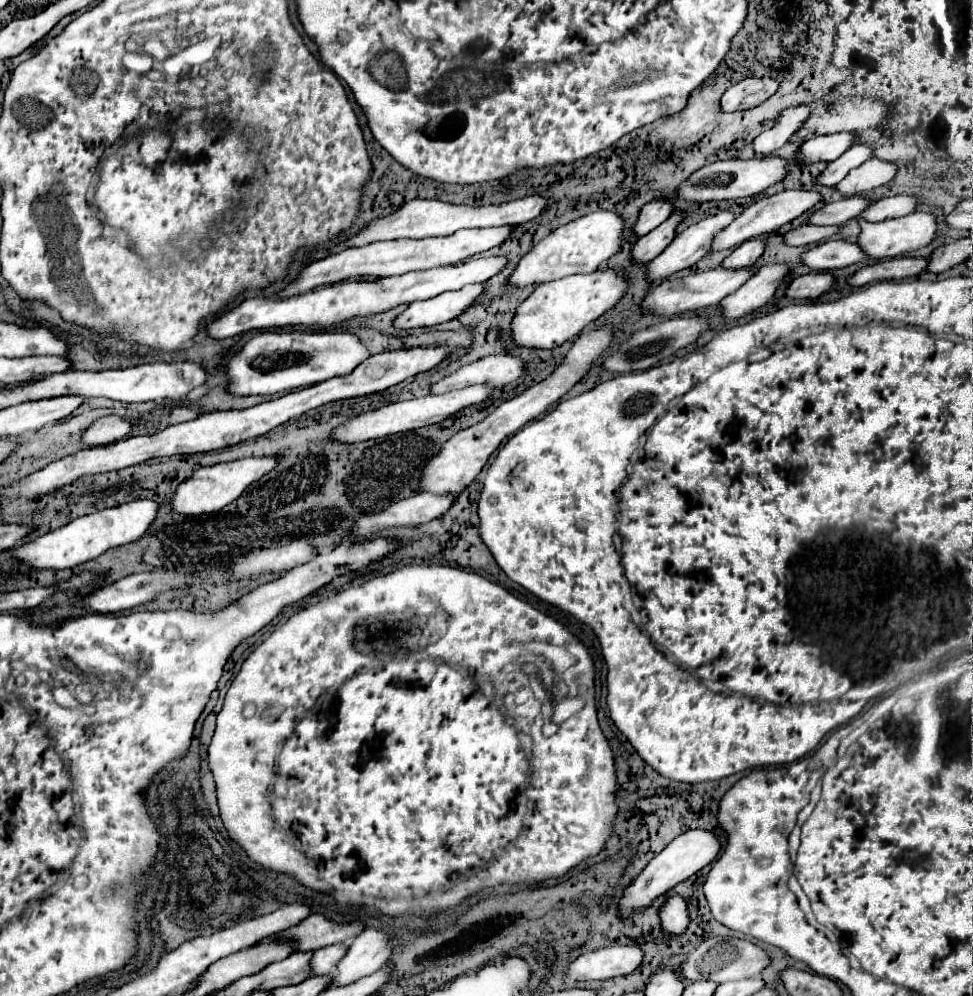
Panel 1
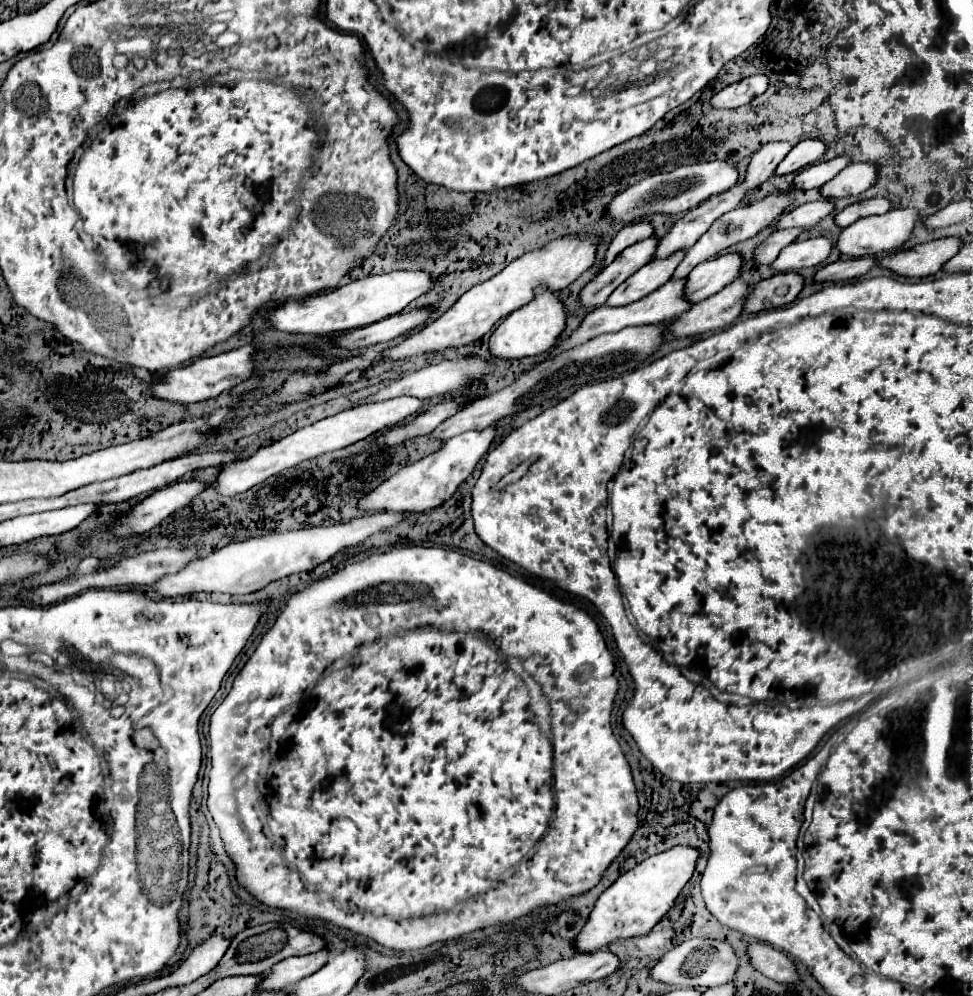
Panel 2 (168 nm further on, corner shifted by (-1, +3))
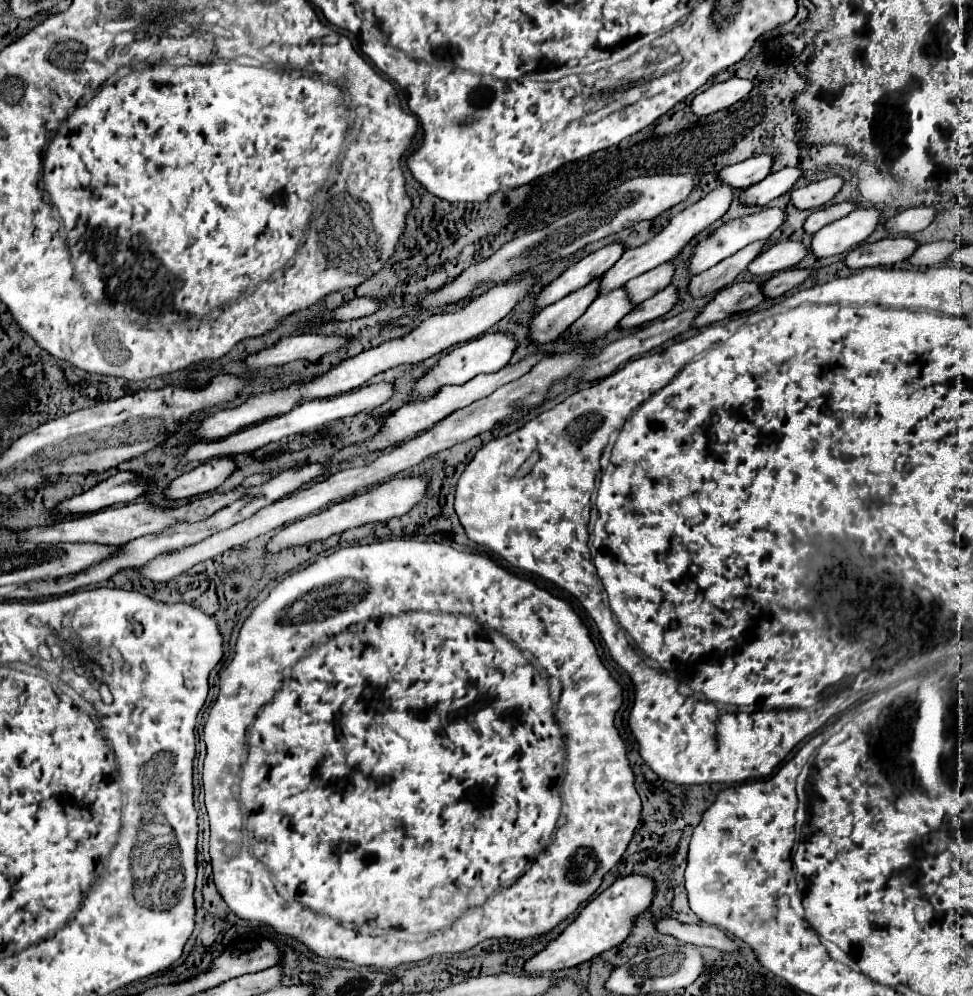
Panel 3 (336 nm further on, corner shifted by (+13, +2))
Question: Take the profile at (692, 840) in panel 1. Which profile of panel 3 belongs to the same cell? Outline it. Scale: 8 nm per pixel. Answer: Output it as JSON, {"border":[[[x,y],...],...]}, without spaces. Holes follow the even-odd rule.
{"border":[[[644,874],[620,876],[618,880],[614,880],[612,886],[608,886],[590,904],[586,904],[556,940],[548,942],[548,946],[542,952],[530,958],[526,962],[526,970],[528,972],[558,972],[558,970],[588,962],[594,956],[622,944],[630,936],[636,918],[642,916],[650,908],[654,894],[656,894],[656,882],[650,876],[644,876]]]}

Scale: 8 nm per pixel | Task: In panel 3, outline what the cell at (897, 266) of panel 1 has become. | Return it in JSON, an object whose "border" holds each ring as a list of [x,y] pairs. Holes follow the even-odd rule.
{"border":[[[794,268],[794,270],[786,270],[786,272],[780,272],[776,276],[772,276],[768,282],[762,284],[762,290],[768,298],[778,298],[778,296],[784,296],[786,292],[790,292],[792,288],[800,286],[806,278],[810,278],[816,270],[800,270],[800,268]]]}

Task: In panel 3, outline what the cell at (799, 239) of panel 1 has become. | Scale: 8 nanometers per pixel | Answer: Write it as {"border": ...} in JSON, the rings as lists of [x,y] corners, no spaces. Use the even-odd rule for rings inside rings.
{"border":[[[764,240],[752,242],[746,248],[742,248],[738,254],[732,254],[732,256],[724,258],[722,262],[718,262],[716,266],[708,268],[706,272],[694,276],[692,282],[690,282],[690,286],[688,286],[690,294],[692,296],[706,296],[706,294],[718,292],[718,290],[726,288],[728,284],[732,284],[734,278],[742,270],[746,270],[746,266],[762,252],[764,244],[766,244]]]}

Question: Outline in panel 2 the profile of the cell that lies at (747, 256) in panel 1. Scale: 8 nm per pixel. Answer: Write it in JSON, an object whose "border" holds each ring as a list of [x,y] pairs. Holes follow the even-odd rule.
{"border":[[[734,253],[700,263],[686,277],[688,301],[694,305],[704,297],[718,293],[722,287],[726,287],[738,277],[740,267],[742,267],[742,259],[740,255],[734,255]]]}

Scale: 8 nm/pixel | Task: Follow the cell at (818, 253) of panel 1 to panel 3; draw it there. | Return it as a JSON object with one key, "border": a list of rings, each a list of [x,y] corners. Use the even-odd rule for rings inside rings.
{"border":[[[802,242],[774,244],[766,252],[762,252],[754,262],[750,262],[748,272],[754,276],[764,276],[764,274],[776,274],[782,270],[790,270],[806,256],[806,252],[808,250]]]}

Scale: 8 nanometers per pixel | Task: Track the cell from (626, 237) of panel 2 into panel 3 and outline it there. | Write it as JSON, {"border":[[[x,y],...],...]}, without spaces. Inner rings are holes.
{"border":[[[614,240],[606,246],[602,246],[600,250],[588,254],[586,258],[582,258],[580,262],[572,264],[560,278],[556,278],[550,286],[546,286],[538,298],[536,298],[536,306],[544,308],[560,298],[564,298],[566,294],[586,286],[586,282],[602,276],[608,272],[608,268],[624,254],[626,246],[622,240]]]}

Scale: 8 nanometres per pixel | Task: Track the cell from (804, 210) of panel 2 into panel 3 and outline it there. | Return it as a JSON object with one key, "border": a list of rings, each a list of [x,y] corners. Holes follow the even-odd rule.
{"border":[[[766,208],[762,212],[756,212],[756,214],[744,216],[744,218],[738,218],[738,220],[732,220],[732,222],[720,226],[712,236],[708,236],[706,240],[702,240],[696,246],[694,256],[690,260],[690,272],[692,274],[700,274],[700,272],[708,270],[710,266],[718,264],[720,260],[728,258],[730,254],[738,252],[740,248],[748,246],[750,242],[754,242],[754,240],[768,240],[778,230],[778,226],[782,226],[784,220],[786,220],[786,212],[784,210],[780,210],[780,208]]]}

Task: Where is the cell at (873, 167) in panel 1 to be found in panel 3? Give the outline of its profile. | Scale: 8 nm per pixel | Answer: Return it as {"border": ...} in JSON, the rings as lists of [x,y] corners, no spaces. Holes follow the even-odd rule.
{"border":[[[832,176],[832,178],[824,178],[818,182],[812,182],[804,188],[796,188],[790,194],[790,200],[796,208],[806,210],[806,208],[820,208],[824,204],[828,204],[844,186],[844,178],[840,176]]]}

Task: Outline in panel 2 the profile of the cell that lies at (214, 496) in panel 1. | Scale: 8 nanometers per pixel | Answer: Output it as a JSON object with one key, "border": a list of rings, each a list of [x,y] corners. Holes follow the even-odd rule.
{"border":[[[396,397],[396,399],[388,399],[388,401],[380,401],[380,403],[372,403],[372,405],[360,405],[360,407],[354,407],[354,409],[348,409],[348,411],[342,411],[342,413],[336,413],[332,417],[326,417],[322,421],[316,421],[280,441],[274,441],[262,449],[258,449],[252,457],[248,459],[240,459],[240,461],[234,461],[230,465],[224,465],[222,467],[222,473],[218,475],[216,479],[216,489],[220,495],[236,495],[236,493],[242,493],[262,481],[266,481],[268,477],[284,471],[284,469],[290,469],[290,467],[296,467],[298,463],[306,461],[306,459],[314,459],[314,457],[320,457],[324,453],[330,453],[330,451],[338,451],[338,449],[344,449],[360,439],[366,439],[374,433],[378,433],[380,429],[388,429],[388,427],[394,427],[398,425],[400,421],[404,421],[408,415],[412,413],[418,413],[422,407],[422,401],[420,399],[414,399],[414,397]]]}

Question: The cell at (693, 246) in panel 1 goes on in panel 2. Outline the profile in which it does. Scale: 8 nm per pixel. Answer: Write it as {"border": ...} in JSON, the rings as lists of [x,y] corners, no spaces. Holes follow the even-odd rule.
{"border":[[[676,251],[664,261],[650,261],[640,271],[636,271],[632,277],[628,277],[620,287],[614,289],[614,293],[608,297],[606,305],[610,307],[624,307],[628,303],[636,303],[638,299],[644,299],[644,295],[650,295],[650,291],[656,291],[662,283],[666,283],[680,259],[686,251]]]}

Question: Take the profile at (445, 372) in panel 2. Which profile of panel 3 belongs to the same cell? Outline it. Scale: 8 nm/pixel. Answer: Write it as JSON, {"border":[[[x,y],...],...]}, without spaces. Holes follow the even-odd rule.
{"border":[[[378,382],[378,384],[368,384],[364,388],[358,388],[358,390],[352,390],[352,392],[346,392],[346,394],[340,394],[340,396],[332,396],[332,398],[322,398],[322,400],[310,400],[310,402],[302,402],[298,406],[294,406],[290,412],[282,414],[282,416],[274,416],[270,420],[264,420],[264,422],[258,422],[254,426],[248,426],[236,434],[230,434],[228,438],[222,438],[222,440],[216,440],[216,442],[196,442],[192,444],[186,452],[184,452],[184,458],[186,462],[206,462],[206,460],[212,460],[212,458],[222,458],[222,456],[238,456],[238,454],[246,454],[246,452],[254,452],[266,444],[272,444],[272,442],[280,442],[284,438],[290,438],[290,436],[296,436],[300,432],[306,432],[306,430],[312,430],[316,426],[322,426],[322,424],[330,424],[334,420],[340,420],[340,418],[346,418],[346,416],[354,416],[358,412],[368,412],[368,410],[374,410],[378,406],[382,406],[384,402],[388,402],[392,398],[396,390],[396,384],[394,382]]]}

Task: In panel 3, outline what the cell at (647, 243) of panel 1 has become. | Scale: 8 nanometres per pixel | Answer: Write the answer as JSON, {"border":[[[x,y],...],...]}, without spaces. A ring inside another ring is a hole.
{"border":[[[596,278],[588,282],[584,288],[578,288],[562,300],[542,308],[538,316],[530,322],[530,338],[538,344],[558,340],[558,336],[566,332],[568,326],[572,326],[586,312],[588,304],[592,304],[598,298],[600,280],[602,278]]]}

